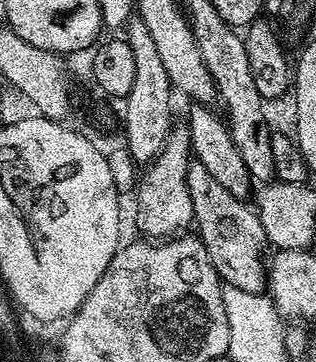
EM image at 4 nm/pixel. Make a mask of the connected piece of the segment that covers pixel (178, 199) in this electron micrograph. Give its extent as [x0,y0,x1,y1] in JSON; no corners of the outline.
[134,124,195,239]

